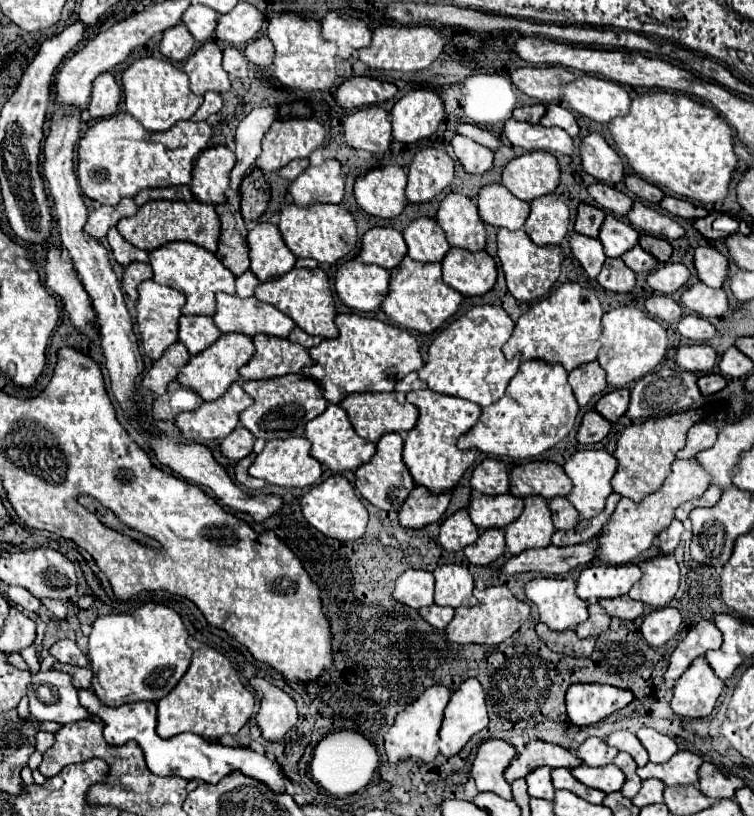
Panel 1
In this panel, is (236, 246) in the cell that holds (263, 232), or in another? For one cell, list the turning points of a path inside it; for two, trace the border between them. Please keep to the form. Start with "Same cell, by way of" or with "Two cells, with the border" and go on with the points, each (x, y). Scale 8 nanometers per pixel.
Two cells, with the border (249, 227), (247, 235), (250, 259), (249, 270)

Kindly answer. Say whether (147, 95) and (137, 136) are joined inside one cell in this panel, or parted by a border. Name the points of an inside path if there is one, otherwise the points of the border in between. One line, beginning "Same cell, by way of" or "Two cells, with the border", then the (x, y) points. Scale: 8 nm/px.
Two cells, with the border (124, 111), (137, 119), (150, 132), (168, 131), (179, 121), (193, 120), (199, 122), (207, 120)

